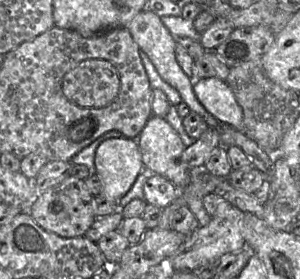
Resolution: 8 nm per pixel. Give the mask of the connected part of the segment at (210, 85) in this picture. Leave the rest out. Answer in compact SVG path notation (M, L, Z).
M215 77L194 80L193 91L203 107L219 122L245 133L242 108L225 81Z

